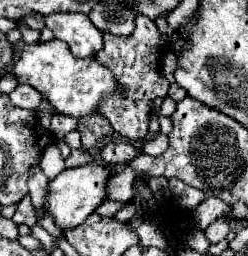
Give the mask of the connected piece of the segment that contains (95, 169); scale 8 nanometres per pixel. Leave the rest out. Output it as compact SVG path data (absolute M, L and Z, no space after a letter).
M95 162L63 170L55 180L49 182L49 204L45 206L45 208L49 208L47 214L51 214L55 218L57 226L61 230L83 224L85 218L89 214L93 214L107 200L105 186L107 186L109 178L111 178L111 170L107 166L101 166Z

